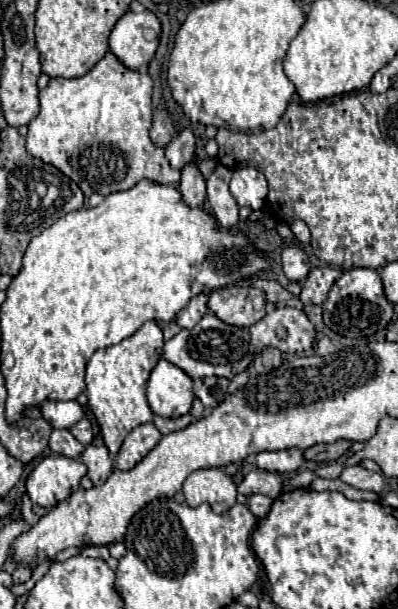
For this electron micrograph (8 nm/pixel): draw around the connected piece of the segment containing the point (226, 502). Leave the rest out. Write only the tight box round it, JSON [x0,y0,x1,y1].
[183,467,237,513]

